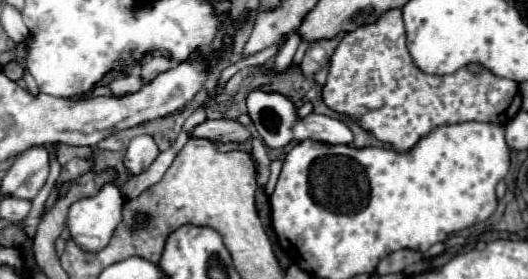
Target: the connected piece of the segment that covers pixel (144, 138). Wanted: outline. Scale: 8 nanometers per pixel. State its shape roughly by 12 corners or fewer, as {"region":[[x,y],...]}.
{"region":[[139,135],[125,153],[125,171],[135,177],[151,167],[159,149]]}

